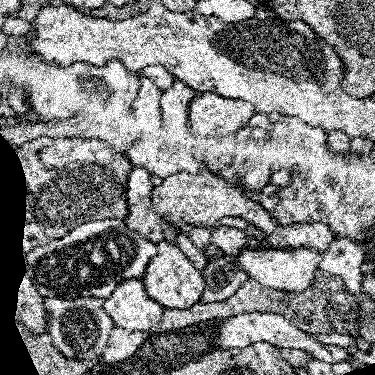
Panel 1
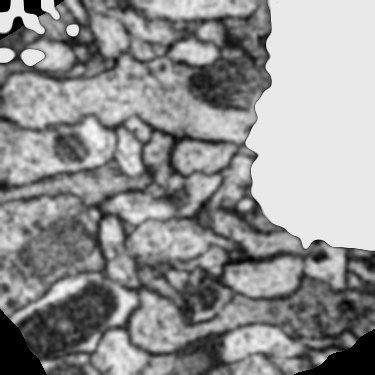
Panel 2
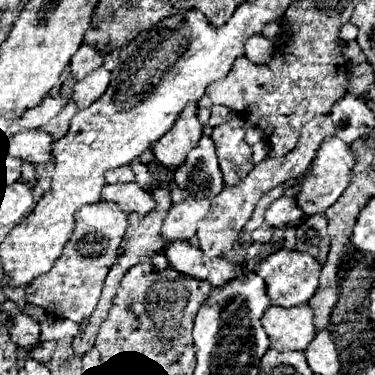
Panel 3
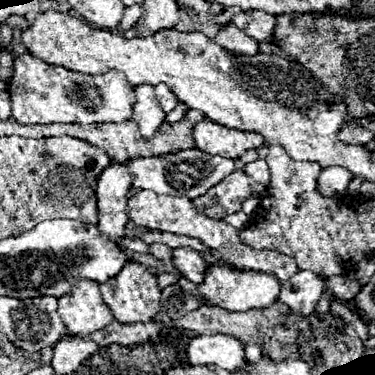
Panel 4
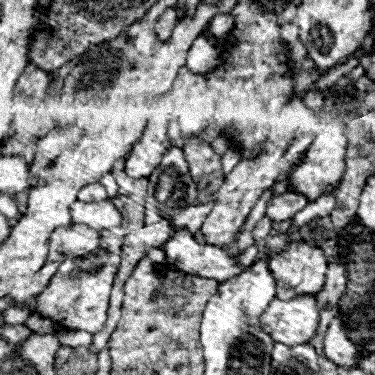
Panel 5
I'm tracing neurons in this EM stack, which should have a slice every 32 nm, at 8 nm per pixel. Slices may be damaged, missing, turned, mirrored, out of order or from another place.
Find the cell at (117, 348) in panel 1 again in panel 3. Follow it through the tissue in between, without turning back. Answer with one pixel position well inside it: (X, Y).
(322, 358)

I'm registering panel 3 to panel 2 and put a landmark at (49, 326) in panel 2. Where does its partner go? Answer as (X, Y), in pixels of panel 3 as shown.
(225, 365)

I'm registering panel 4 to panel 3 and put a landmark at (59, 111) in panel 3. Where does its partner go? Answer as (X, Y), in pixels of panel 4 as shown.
(203, 18)

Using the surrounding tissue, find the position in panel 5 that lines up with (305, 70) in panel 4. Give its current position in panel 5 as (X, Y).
(88, 52)

